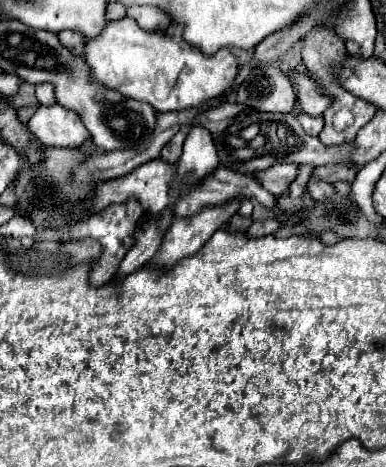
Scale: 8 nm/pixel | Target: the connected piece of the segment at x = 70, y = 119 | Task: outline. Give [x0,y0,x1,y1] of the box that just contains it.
[27,104,89,148]

